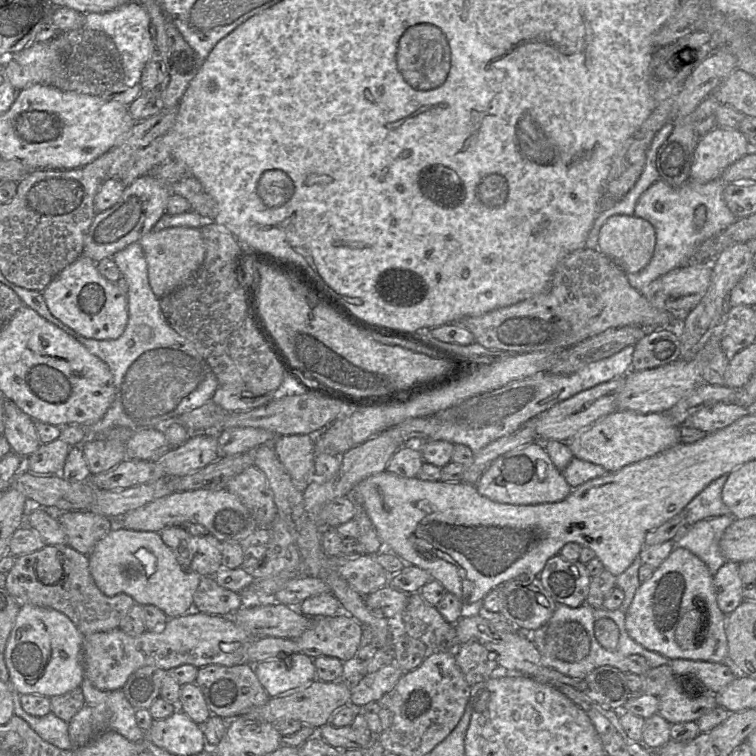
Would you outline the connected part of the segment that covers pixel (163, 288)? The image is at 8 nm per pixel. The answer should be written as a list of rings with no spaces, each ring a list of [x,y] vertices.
[[[169,227],[160,231],[151,230],[138,242],[147,261],[149,284],[159,299],[189,283],[202,265],[206,252],[199,228]]]

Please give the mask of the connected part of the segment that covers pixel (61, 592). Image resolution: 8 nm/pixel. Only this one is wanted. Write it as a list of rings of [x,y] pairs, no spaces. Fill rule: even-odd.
[[[44,545],[38,550],[15,557],[13,567],[6,574],[5,588],[19,606],[31,604],[65,614],[84,636],[120,628],[121,620],[135,603],[125,593],[112,597],[104,595],[91,576],[88,556],[68,545]],[[46,557],[56,557],[62,565],[62,577],[50,585],[43,584],[35,575],[35,564]]]

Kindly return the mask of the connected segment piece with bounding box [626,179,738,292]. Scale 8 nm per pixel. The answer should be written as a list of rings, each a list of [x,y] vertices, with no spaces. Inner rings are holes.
[[[659,179],[652,184],[638,199],[634,216],[647,220],[655,229],[656,244],[654,254],[648,265],[637,273],[626,273],[630,285],[641,292],[652,281],[669,271],[678,268],[694,260],[697,249],[705,241],[710,240],[734,224],[738,218],[727,207],[723,191],[726,184],[721,180],[714,180],[708,183],[697,183],[688,179],[681,186],[671,186]],[[698,207],[705,207],[705,221],[701,228],[696,226],[695,211]]]

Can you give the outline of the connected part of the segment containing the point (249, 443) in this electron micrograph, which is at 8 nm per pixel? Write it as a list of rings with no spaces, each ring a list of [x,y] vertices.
[[[247,427],[247,428],[224,429],[218,434],[218,439],[217,439],[218,440],[218,447],[217,447],[218,456],[225,457],[225,456],[231,456],[231,455],[236,455],[240,453],[245,453],[249,450],[256,449],[257,447],[261,445],[272,443],[273,440],[276,438],[276,436],[281,436],[281,435],[276,435],[274,432],[265,430],[263,428]]]

